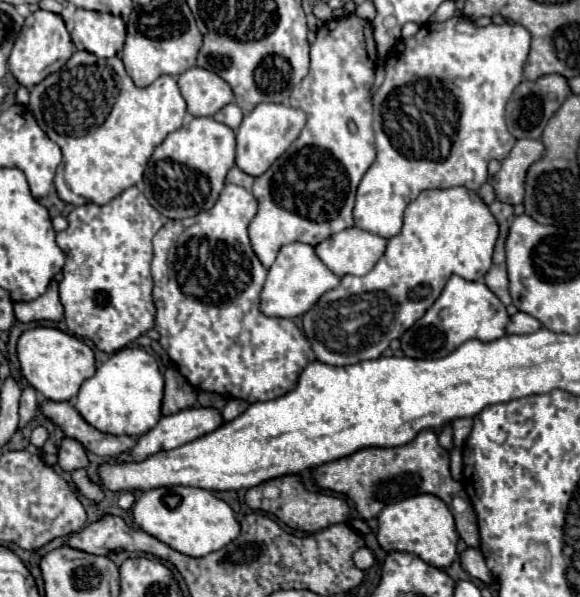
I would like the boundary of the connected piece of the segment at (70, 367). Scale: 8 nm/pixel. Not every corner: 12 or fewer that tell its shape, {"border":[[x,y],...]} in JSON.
{"border":[[57,328],[25,330],[21,374],[53,402],[95,374],[93,350]]}

